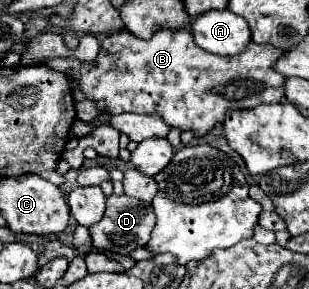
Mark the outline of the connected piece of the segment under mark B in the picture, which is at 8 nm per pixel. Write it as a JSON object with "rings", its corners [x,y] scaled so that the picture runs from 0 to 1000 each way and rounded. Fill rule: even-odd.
{"rings":[[[518,100],[479,142],[414,114],[362,114],[330,142],[324,190],[311,225],[272,225],[246,204],[136,204],[136,218],[162,239],[233,260],[252,287],[278,343],[311,349],[311,370],[350,384],[362,398],[382,391],[505,391],[550,439],[576,439],[589,453],[621,446],[634,467],[673,460],[699,426],[725,419],[725,391],[744,377],[816,377],[848,356],[906,356],[919,349],[919,287],[926,266],[887,246],[887,218],[919,183],[880,156],[828,156],[809,149],[803,176],[770,197],[712,197],[660,176],[628,149],[615,100]]]}

